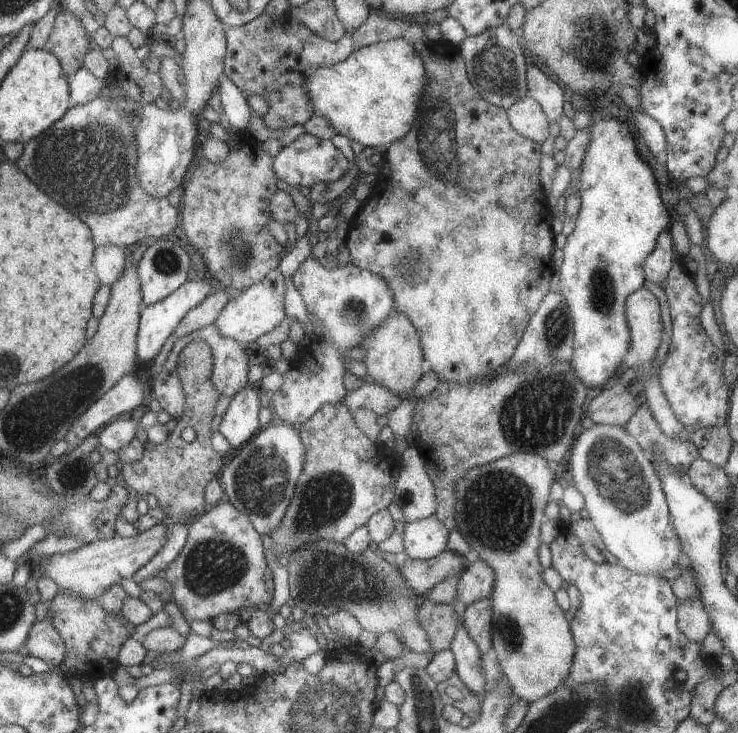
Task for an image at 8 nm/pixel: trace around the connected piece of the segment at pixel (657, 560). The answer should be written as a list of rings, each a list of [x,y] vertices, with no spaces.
[[[595,424],[577,433],[572,452],[570,469],[571,483],[584,496],[586,510],[596,530],[602,535],[606,548],[618,558],[619,562],[632,572],[662,576],[662,572],[673,566],[690,567],[689,558],[682,552],[680,540],[675,533],[670,508],[668,506],[660,476],[646,452],[624,426]]]

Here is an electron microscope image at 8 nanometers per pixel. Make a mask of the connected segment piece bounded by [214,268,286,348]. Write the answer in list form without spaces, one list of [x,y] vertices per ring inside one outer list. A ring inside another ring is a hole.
[[[278,268],[271,270],[262,282],[253,284],[250,288],[246,288],[239,295],[235,295],[230,299],[224,310],[215,320],[215,326],[222,332],[222,336],[232,337],[245,347],[254,346],[254,341],[259,336],[270,332],[276,328],[286,318],[284,306],[284,294],[286,292],[286,279]]]

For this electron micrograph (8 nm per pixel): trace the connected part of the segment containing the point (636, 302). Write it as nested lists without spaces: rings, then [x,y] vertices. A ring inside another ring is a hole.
[[[648,288],[635,290],[626,300],[626,320],[630,328],[630,348],[624,368],[631,366],[643,372],[652,363],[663,336],[662,311],[658,298]]]

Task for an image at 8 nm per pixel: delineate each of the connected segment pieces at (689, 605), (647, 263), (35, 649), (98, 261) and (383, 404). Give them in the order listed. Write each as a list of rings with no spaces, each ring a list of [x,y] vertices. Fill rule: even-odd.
[[[699,598],[696,600],[677,600],[676,610],[678,626],[690,640],[703,642],[706,635],[712,632],[710,616],[704,612]]]
[[[670,230],[662,231],[652,254],[646,258],[643,264],[644,276],[646,280],[654,282],[663,287],[672,264],[674,264],[674,256],[676,254],[674,241]]]
[[[36,621],[26,638],[29,654],[44,660],[53,669],[60,669],[66,658],[66,646],[50,622]]]
[[[106,244],[97,246],[94,250],[92,264],[98,272],[101,285],[113,285],[126,268],[125,248]]]
[[[365,379],[362,386],[346,392],[343,402],[352,413],[366,408],[366,410],[372,410],[374,414],[380,416],[396,410],[400,406],[402,398],[373,380]]]

